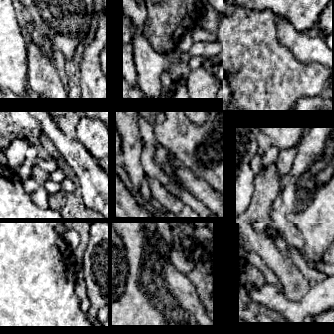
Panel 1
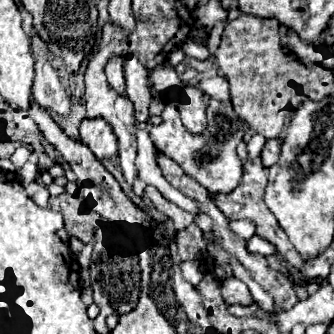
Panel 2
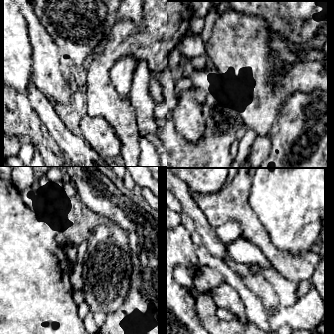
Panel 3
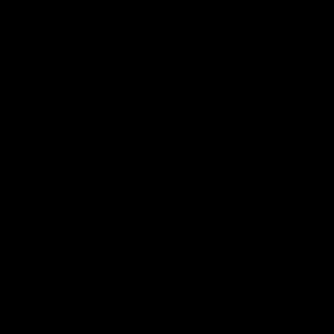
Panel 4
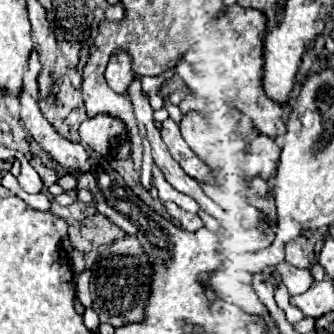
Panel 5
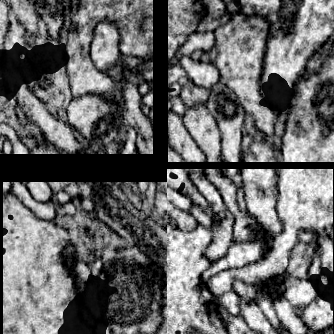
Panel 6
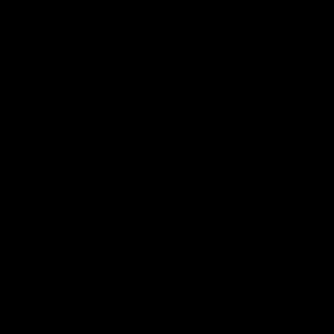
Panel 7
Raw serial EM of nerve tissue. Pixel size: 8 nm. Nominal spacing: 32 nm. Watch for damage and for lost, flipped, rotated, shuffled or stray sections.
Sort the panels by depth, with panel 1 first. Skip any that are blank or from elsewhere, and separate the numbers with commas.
1, 2, 3, 5, 6

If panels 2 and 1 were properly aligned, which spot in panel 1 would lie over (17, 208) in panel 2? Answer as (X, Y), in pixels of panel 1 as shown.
(17, 206)

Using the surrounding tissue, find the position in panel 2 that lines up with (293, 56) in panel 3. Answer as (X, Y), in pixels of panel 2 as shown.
(303, 59)

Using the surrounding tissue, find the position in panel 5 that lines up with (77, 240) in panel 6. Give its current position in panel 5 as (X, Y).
(74, 231)

